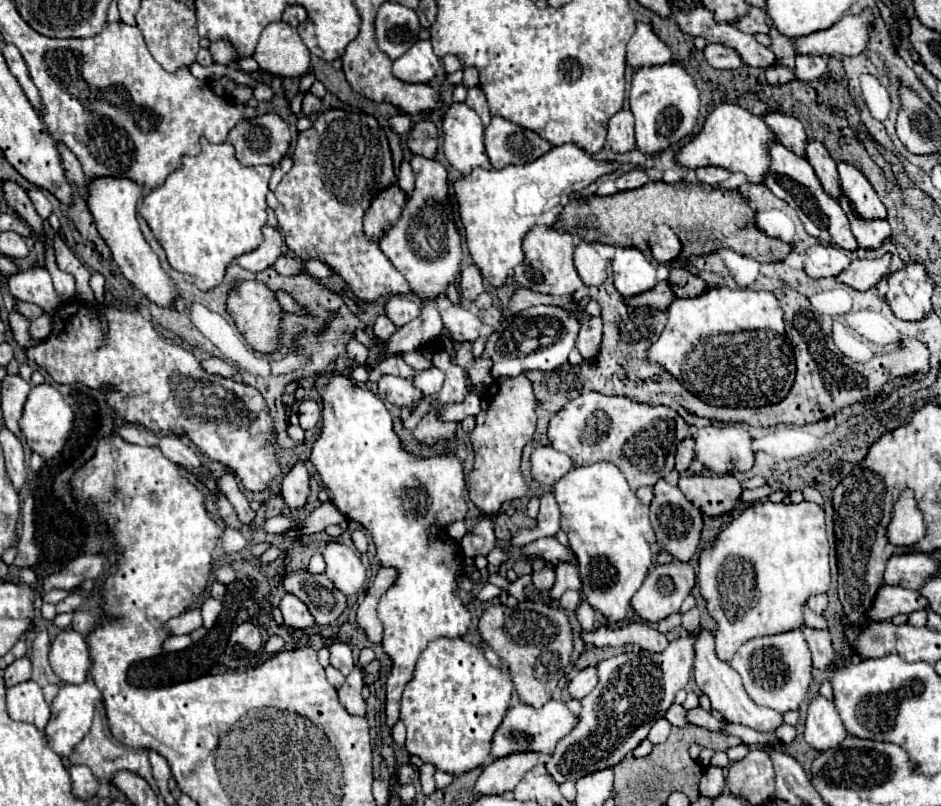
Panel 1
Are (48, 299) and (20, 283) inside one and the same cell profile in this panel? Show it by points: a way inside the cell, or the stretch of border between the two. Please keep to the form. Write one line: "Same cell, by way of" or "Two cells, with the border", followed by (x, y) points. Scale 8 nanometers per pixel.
Same cell, by way of (39, 280)

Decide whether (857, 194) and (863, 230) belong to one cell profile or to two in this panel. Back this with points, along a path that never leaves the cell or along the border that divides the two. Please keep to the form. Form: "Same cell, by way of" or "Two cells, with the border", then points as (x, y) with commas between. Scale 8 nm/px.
Two cells, with the border (843, 194), (852, 204), (852, 209), (855, 209), (858, 217), (863, 217), (868, 221), (887, 219)

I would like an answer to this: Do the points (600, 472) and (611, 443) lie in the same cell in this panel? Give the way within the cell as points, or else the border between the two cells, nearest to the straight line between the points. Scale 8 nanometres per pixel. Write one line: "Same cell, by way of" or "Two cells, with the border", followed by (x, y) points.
Two cells, with the border (575, 466), (593, 465), (602, 461), (613, 463), (624, 474), (630, 489), (636, 492)

